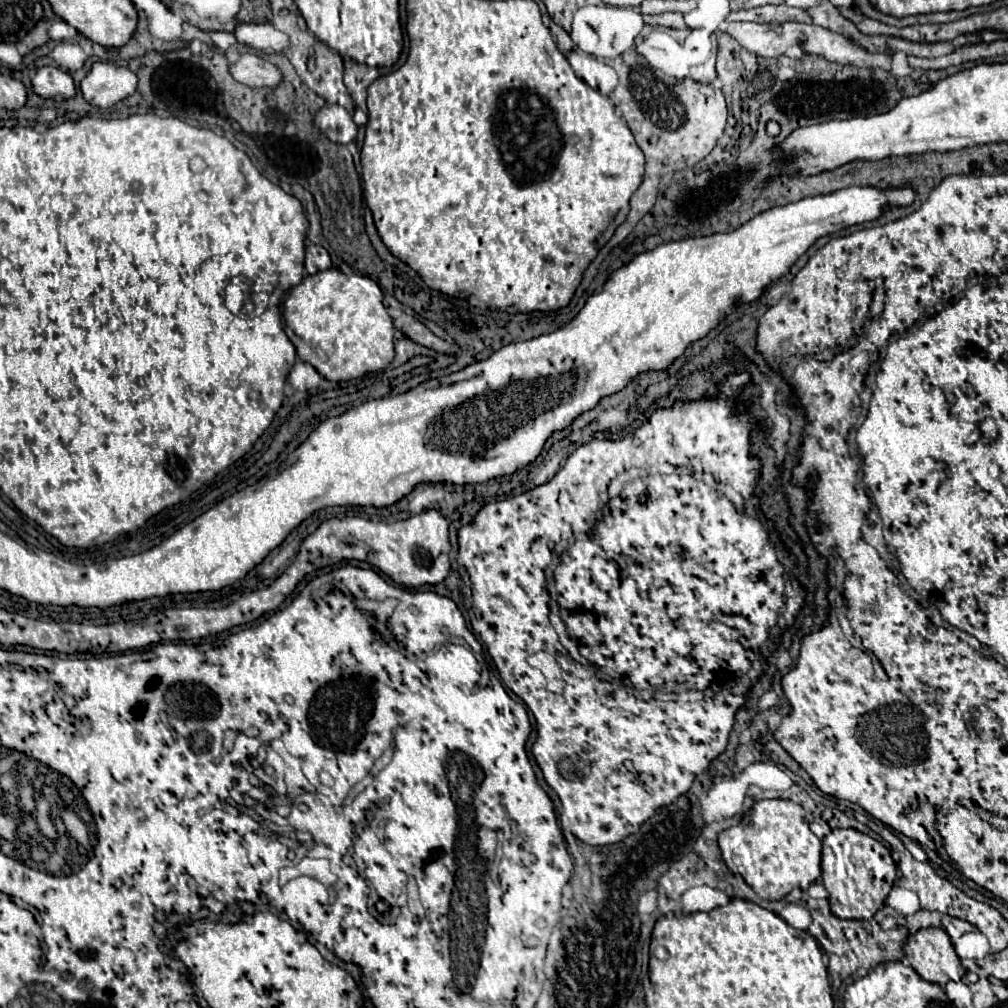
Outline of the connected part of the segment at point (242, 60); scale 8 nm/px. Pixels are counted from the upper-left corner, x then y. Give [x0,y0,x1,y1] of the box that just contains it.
[229,52,281,88]

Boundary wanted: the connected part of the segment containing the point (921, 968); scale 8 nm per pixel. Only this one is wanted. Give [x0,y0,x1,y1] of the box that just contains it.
[903,928,963,986]

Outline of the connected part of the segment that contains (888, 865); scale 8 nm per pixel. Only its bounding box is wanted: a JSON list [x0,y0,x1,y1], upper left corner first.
[821,828,897,920]

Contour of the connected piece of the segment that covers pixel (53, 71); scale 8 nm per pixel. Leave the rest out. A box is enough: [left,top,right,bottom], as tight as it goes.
[31,66,75,98]

